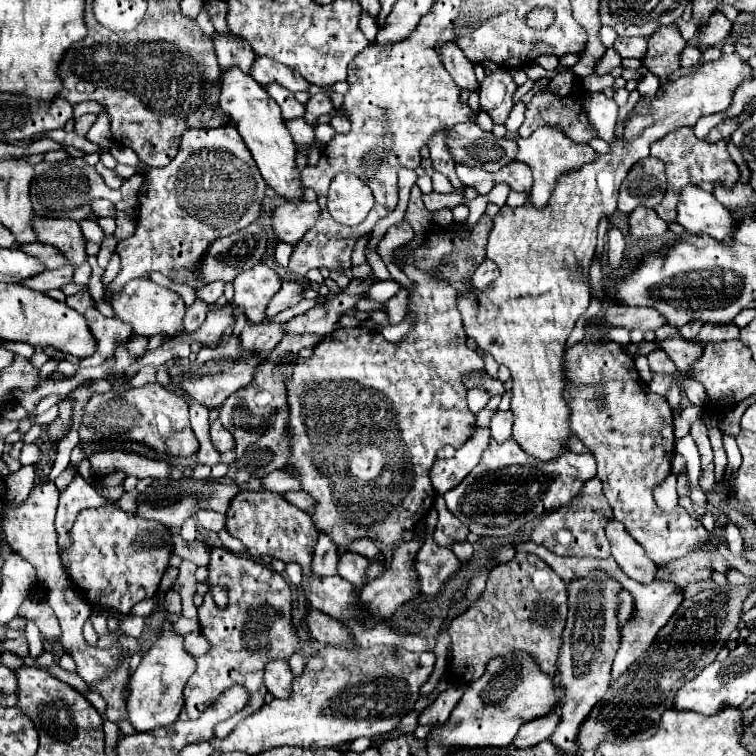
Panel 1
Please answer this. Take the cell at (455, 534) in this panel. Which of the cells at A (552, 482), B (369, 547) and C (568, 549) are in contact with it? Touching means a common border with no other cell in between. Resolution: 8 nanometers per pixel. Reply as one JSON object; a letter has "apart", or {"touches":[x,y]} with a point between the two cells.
{"A":{"touches":[454,514]},"B":"apart","C":"apart"}

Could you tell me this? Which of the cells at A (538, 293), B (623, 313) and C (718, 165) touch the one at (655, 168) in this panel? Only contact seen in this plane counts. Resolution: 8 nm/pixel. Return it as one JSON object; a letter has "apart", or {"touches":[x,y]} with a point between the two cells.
{"A":{"touches":[624,177]},"B":"apart","C":{"touches":[664,170]}}

